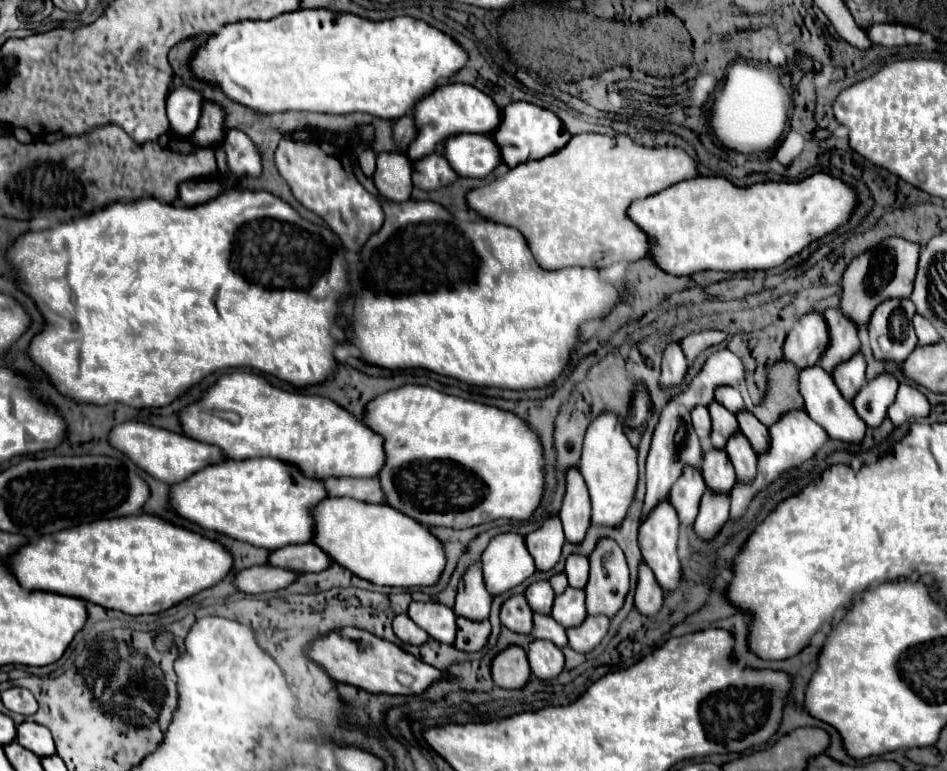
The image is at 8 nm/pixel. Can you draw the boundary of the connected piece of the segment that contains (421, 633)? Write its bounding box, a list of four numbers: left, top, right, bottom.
[393,614,429,646]

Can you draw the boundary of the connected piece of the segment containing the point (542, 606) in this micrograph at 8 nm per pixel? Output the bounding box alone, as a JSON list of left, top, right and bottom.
[525,582,555,616]

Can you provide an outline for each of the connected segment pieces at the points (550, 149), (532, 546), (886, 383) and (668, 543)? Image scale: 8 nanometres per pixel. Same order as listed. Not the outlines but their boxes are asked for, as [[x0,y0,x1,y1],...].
[[493,102,571,168],[525,516,565,572],[853,374,897,428],[639,502,683,594]]

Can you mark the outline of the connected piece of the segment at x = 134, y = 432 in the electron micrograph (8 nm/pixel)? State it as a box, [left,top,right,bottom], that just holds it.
[109,422,227,484]

